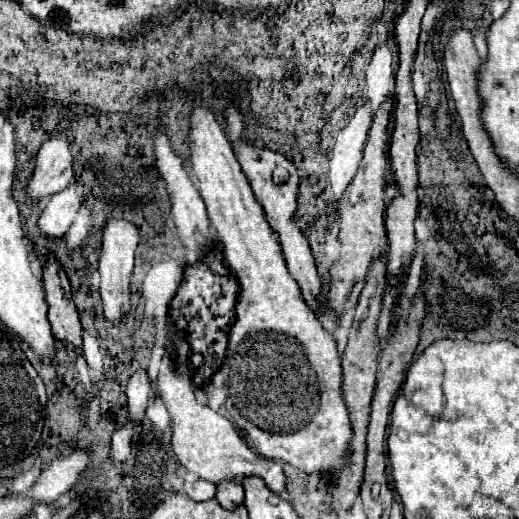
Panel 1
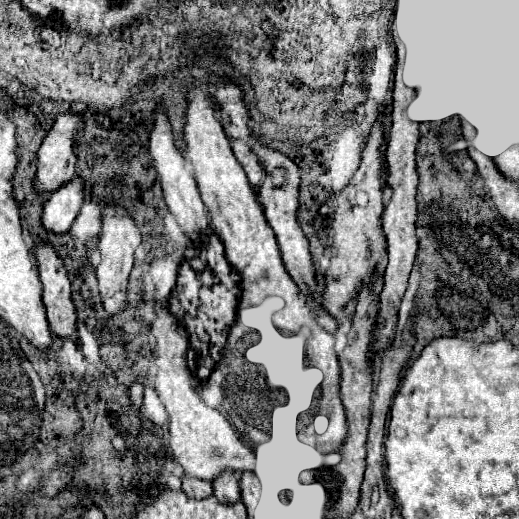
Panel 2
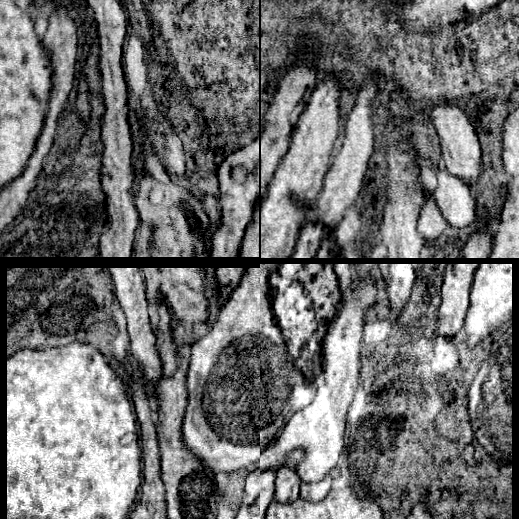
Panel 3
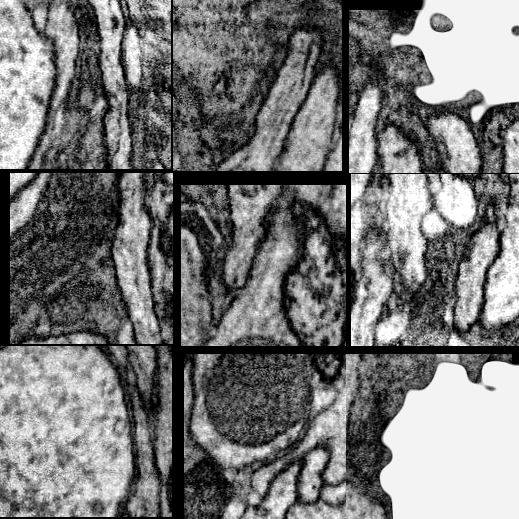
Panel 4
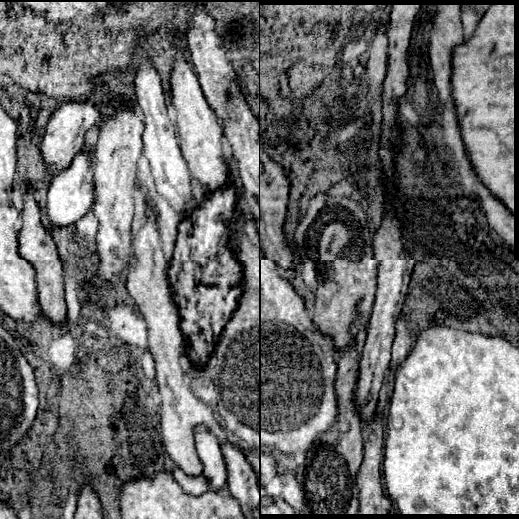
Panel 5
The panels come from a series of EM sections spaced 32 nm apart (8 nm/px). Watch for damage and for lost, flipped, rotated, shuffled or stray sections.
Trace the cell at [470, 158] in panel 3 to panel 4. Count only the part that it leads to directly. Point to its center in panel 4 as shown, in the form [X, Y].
[460, 158]

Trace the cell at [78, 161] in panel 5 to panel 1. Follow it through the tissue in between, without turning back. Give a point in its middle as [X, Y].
[55, 220]

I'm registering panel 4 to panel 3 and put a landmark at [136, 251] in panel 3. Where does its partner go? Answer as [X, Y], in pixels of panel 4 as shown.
[147, 252]

